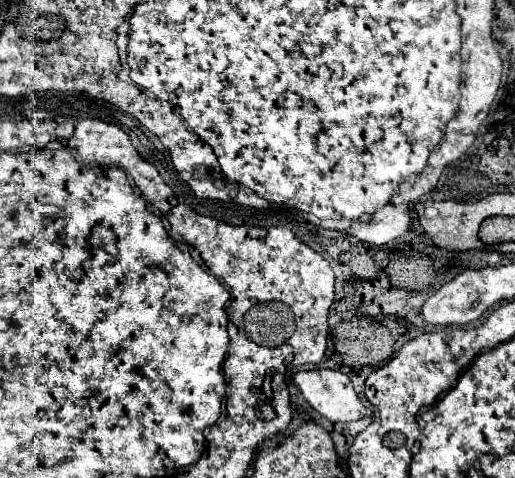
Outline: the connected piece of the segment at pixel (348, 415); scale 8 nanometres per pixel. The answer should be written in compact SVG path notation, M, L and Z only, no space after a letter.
M313 369L313 371L301 371L301 373L297 373L297 375L293 377L293 381L295 381L295 385L301 389L303 397L307 399L307 403L309 403L317 413L321 413L323 417L327 417L327 419L333 421L333 423L349 423L349 421L373 417L373 407L371 407L366 397L362 399L357 397L357 393L355 393L355 389L353 389L354 386L350 374L345 375L345 373L333 371L333 369Z

